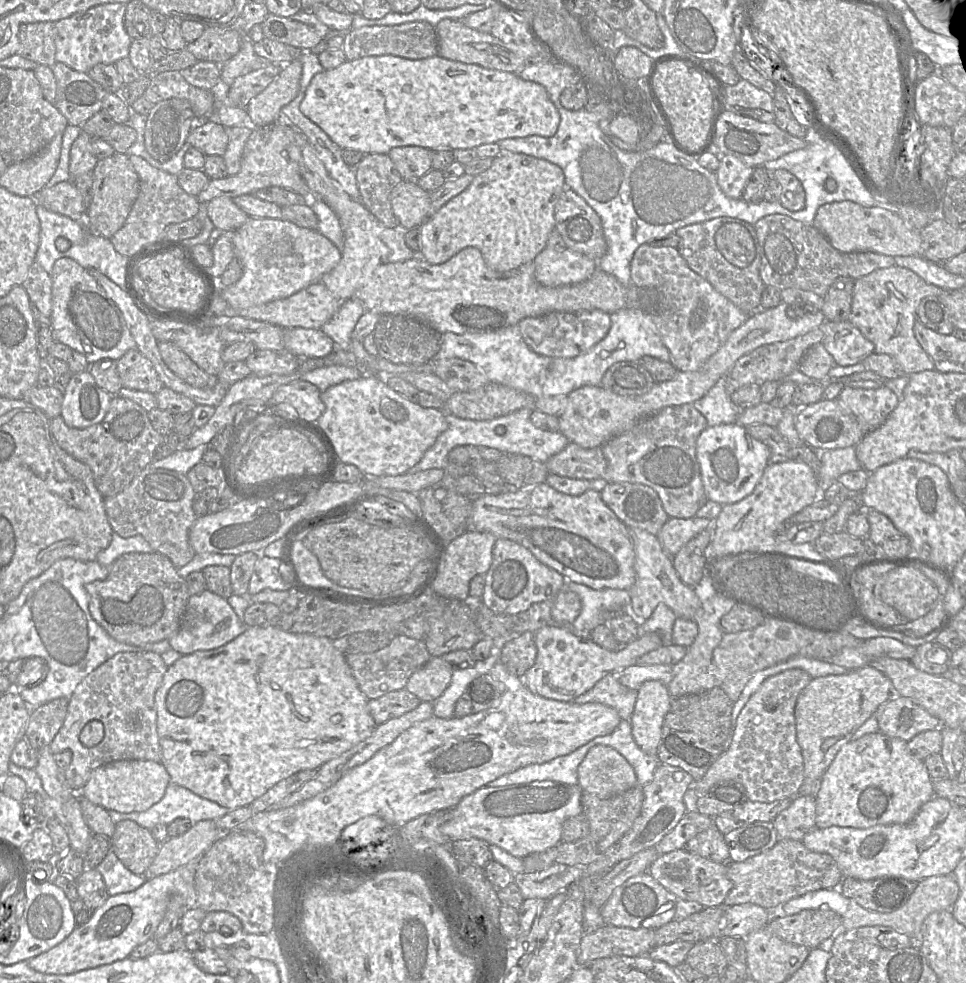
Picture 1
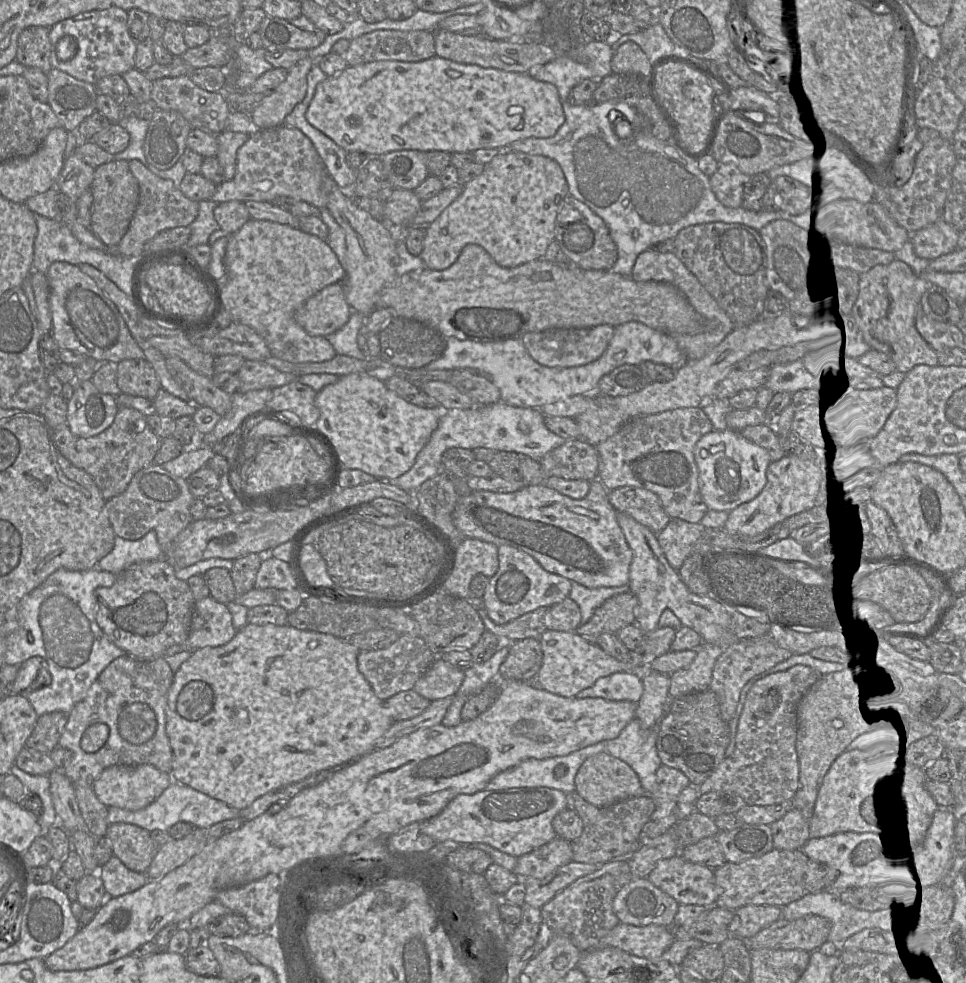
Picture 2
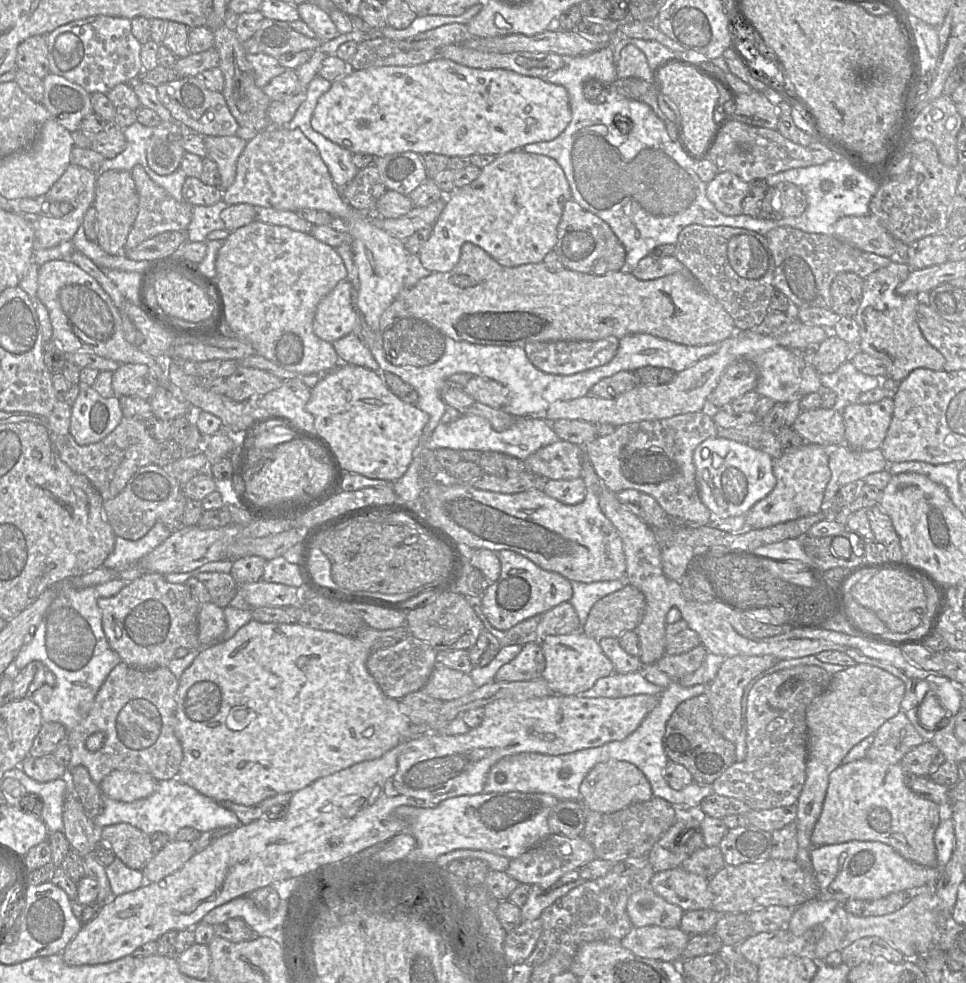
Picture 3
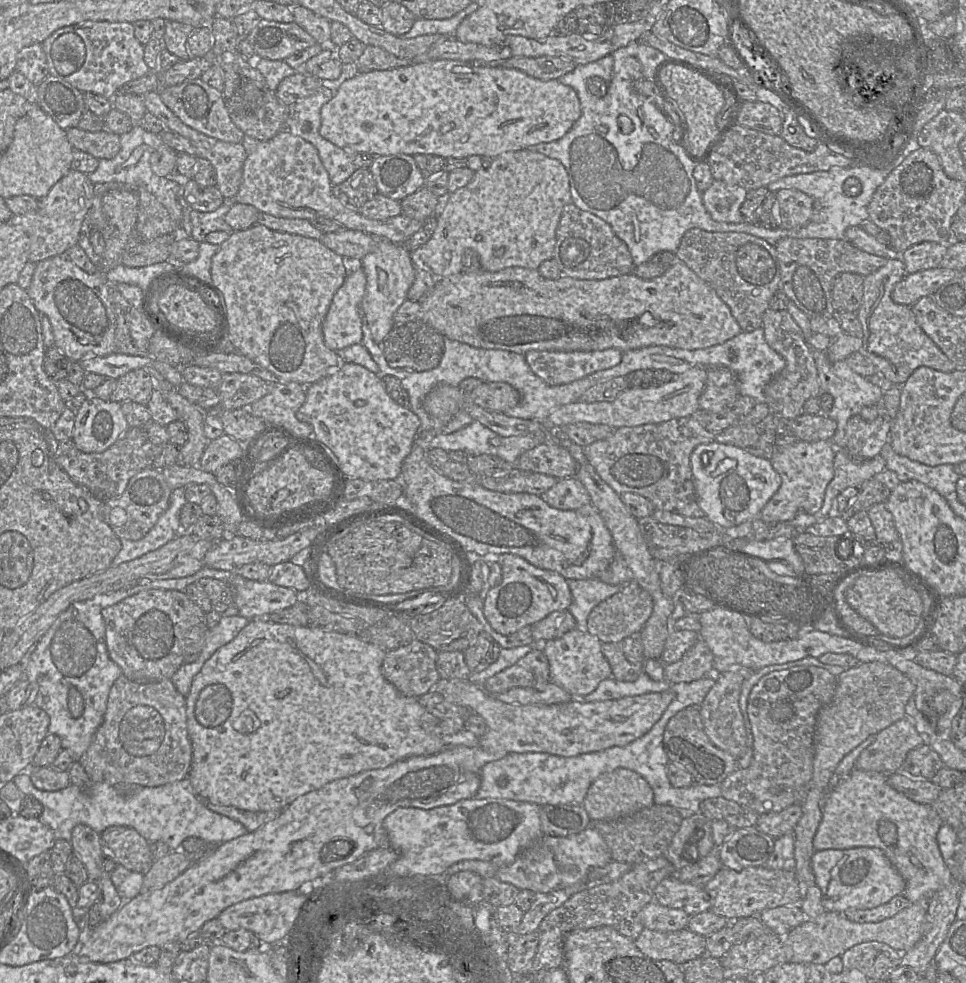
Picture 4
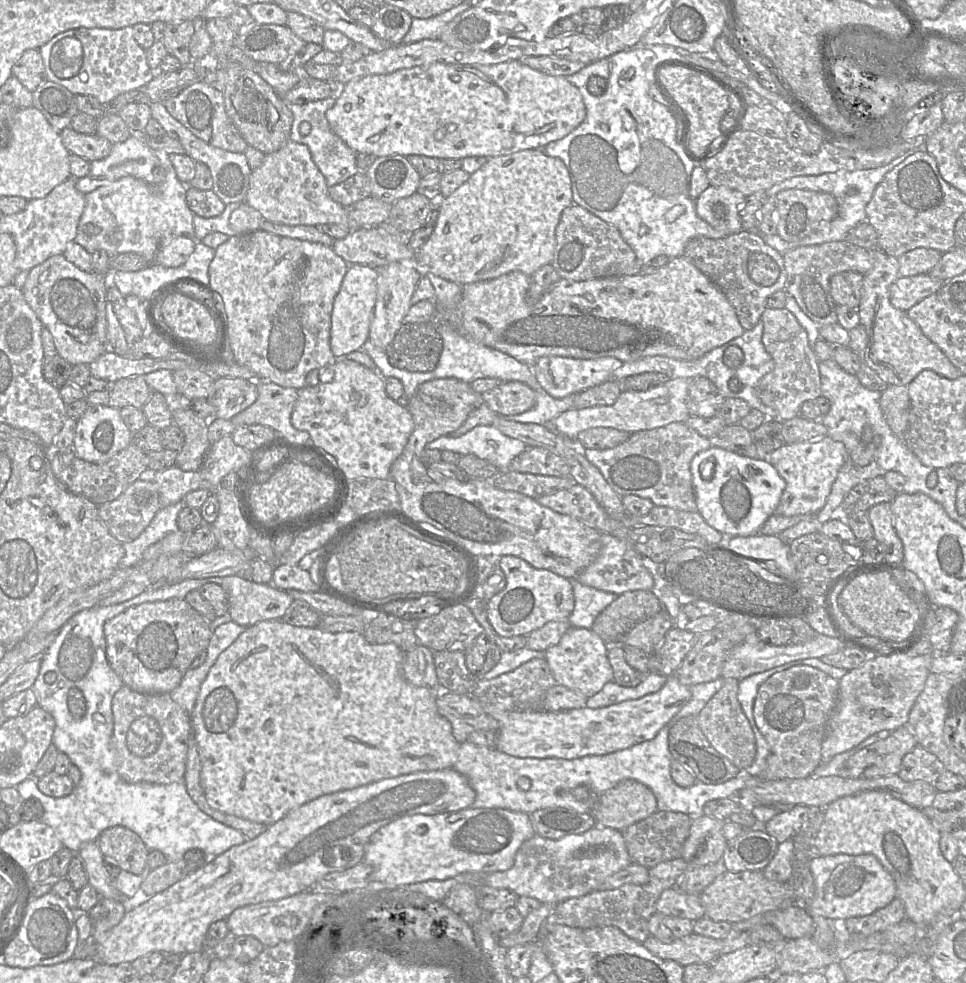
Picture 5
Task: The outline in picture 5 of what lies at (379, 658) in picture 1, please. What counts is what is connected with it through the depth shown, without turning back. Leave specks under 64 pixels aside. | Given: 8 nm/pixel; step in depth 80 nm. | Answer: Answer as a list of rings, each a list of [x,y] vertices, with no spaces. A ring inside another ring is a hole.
[[[423,645],[405,652],[402,676],[411,685],[437,691],[439,682],[434,665],[434,652]]]

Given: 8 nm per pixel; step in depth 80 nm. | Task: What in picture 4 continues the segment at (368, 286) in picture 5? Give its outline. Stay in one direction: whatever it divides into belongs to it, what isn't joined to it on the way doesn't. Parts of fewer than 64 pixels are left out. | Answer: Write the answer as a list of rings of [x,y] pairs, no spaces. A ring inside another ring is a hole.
[[[353,265],[342,286],[333,296],[322,324],[324,343],[334,351],[362,342],[361,302],[366,291],[366,275],[360,265]]]

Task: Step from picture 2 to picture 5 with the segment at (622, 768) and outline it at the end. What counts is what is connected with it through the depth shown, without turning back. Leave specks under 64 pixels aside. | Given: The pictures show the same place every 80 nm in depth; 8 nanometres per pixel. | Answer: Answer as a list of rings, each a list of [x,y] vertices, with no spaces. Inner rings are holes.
[[[627,779],[600,795],[592,815],[596,825],[622,831],[657,810],[657,800],[651,789]]]

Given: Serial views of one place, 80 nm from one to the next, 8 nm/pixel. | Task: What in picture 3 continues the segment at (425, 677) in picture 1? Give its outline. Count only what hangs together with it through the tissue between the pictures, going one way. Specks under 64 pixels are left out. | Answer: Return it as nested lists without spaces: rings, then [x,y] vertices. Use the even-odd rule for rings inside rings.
[[[436,662],[429,680],[421,690],[427,695],[445,702],[467,695],[475,689],[477,687],[469,674]]]

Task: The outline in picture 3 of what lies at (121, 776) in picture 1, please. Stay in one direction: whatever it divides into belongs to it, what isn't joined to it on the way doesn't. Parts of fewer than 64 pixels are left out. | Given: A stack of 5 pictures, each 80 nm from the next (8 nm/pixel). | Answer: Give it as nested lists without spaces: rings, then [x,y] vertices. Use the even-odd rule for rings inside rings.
[[[114,770],[99,784],[103,796],[121,802],[134,802],[152,795],[159,781],[149,774]]]

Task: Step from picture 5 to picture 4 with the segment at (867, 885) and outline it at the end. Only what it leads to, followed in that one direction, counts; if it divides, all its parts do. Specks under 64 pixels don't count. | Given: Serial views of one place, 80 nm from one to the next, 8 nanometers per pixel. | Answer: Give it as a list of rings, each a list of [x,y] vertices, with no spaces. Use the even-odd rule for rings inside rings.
[[[873,847],[815,851],[812,870],[826,911],[843,913],[847,909],[875,908],[904,893],[906,887],[904,878],[883,851]]]

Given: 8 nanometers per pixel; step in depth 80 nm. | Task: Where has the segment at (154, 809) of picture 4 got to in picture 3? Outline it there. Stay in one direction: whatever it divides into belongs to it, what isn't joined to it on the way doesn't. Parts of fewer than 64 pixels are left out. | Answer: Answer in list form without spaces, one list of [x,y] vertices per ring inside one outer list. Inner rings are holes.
[[[14,767],[5,772],[4,777],[17,779],[29,794],[42,798],[40,818],[50,833],[63,831],[63,806],[66,795],[71,791],[68,776],[48,782],[38,782],[30,778],[21,767]],[[177,778],[160,781],[152,795],[134,802],[116,801],[103,794],[102,802],[101,813],[93,818],[93,822],[99,830],[117,823],[128,823],[148,835],[160,832],[173,839],[177,832],[184,827],[192,827],[203,833],[217,828],[243,825],[233,811]]]

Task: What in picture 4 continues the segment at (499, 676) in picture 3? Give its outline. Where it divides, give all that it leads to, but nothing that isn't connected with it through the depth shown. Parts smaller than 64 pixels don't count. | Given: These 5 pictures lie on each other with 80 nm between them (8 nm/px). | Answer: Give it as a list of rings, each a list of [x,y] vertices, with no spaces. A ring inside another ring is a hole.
[[[533,645],[528,654],[489,678],[481,687],[495,696],[514,687],[544,688],[548,682],[551,682],[548,659],[541,645]]]

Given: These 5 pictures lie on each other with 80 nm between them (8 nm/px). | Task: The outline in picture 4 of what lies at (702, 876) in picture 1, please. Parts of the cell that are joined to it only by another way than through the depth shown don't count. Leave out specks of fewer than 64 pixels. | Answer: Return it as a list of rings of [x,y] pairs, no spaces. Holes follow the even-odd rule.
[[[676,875],[663,879],[654,890],[654,901],[683,910],[688,916],[709,911],[711,899],[704,886],[682,882]]]

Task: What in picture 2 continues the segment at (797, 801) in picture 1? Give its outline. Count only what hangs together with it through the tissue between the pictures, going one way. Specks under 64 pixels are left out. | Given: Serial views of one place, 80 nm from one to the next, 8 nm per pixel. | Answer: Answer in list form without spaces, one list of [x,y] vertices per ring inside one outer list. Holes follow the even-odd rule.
[[[794,807],[770,825],[773,847],[778,850],[798,850],[810,838],[810,820]]]

